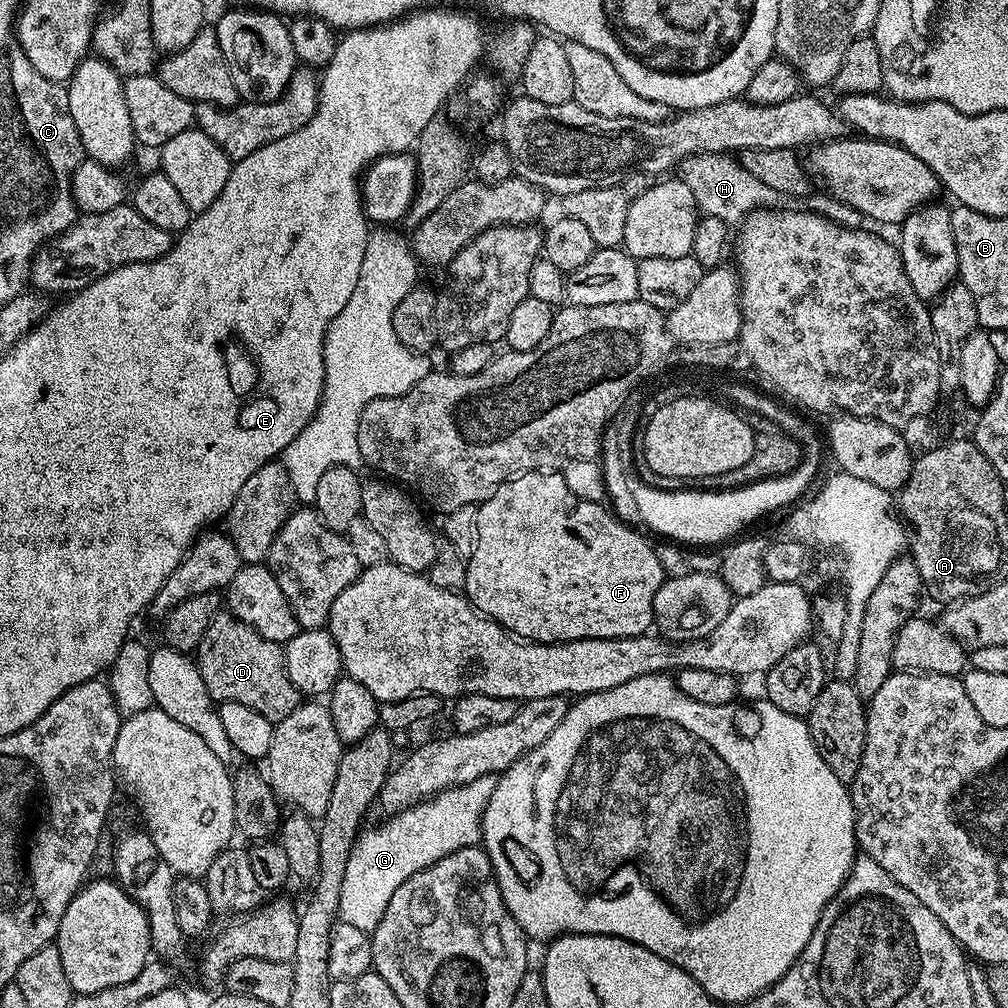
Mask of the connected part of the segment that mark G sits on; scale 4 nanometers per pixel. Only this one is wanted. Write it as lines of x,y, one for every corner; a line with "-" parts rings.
483,775
472,782
458,785
440,792
436,796
431,796
419,804
407,808
405,811
393,813
384,824
365,829
357,837
355,846
352,847
350,858
346,864
346,875
343,879
341,897
344,899
344,912
348,914
348,922
367,933
371,933
377,928
378,922
386,912
390,899
398,886
420,872
440,861
446,854
457,852
459,849
473,847
481,841
481,822
484,816
485,806
487,806
490,795
494,792
499,780
499,775

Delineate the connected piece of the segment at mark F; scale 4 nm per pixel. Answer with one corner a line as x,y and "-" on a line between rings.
541,470
538,472
521,472
513,476
490,498
478,507
478,542
472,555
467,557
468,573
463,591
472,602
472,607
482,616
495,620
503,628
519,636
521,640
534,640
537,644
559,644
566,640
585,640
586,638
630,638
642,636
653,627
654,596
664,585
666,573
660,564
660,559
653,545
648,545
635,527
629,526
619,516
613,514
603,503
586,502
566,486
563,475
556,470

